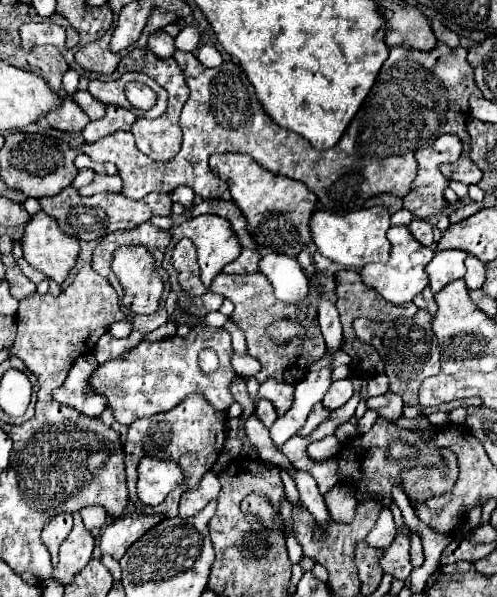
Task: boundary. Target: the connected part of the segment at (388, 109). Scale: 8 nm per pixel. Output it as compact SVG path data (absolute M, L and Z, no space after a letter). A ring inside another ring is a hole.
M441 42L437 44L435 50L431 50L427 54L423 54L419 50L413 52L413 50L403 50L403 48L391 48L389 58L385 60L385 64L377 76L375 86L371 88L369 96L365 98L361 110L355 114L355 118L349 124L343 138L333 148L319 152L303 136L277 126L263 112L263 108L259 110L259 100L255 96L253 84L247 80L247 76L239 68L239 64L223 62L219 68L207 68L191 52L177 52L173 58L177 60L179 66L189 66L189 90L191 90L189 100L185 102L183 114L179 118L179 124L183 130L183 148L179 150L177 156L173 156L167 162L155 162L149 156L145 156L143 152L139 152L139 148L135 146L133 134L129 134L129 132L111 134L109 138L101 138L94 143L84 142L82 145L83 152L94 162L115 162L115 166L119 168L119 176L123 178L121 194L125 194L127 198L133 198L133 200L141 200L151 192L169 194L179 186L189 186L197 196L201 196L205 200L219 198L227 190L227 184L221 182L215 174L211 174L211 168L207 164L209 156L215 152L243 152L243 154L253 156L253 160L261 168L267 168L273 174L281 174L281 176L303 182L317 196L317 200L323 204L323 208L327 212L335 212L335 214L347 214L351 210L359 210L365 200L369 200L371 196L383 194L383 192L403 198L409 194L411 182L418 171L415 152L419 148L427 146L429 142L433 142L435 138L439 138L441 134L447 134L447 132L457 134L461 140L469 138L469 134L465 130L465 122L469 120L469 102L467 100L469 100L469 96L479 94L479 88L473 80L473 68L467 62L465 48L459 46L459 48L451 50Z

